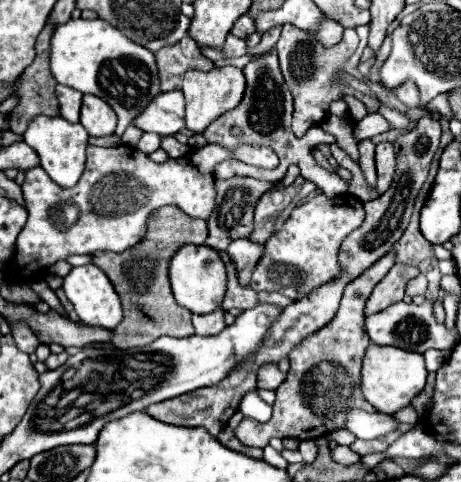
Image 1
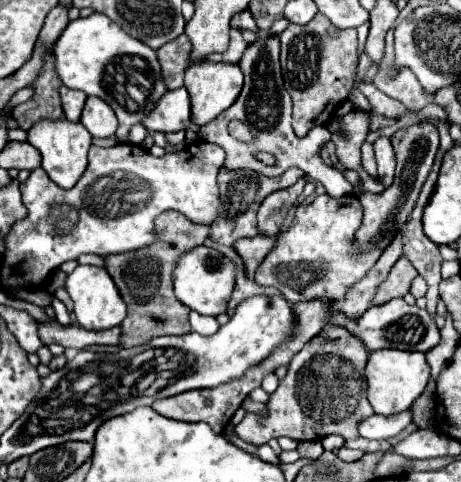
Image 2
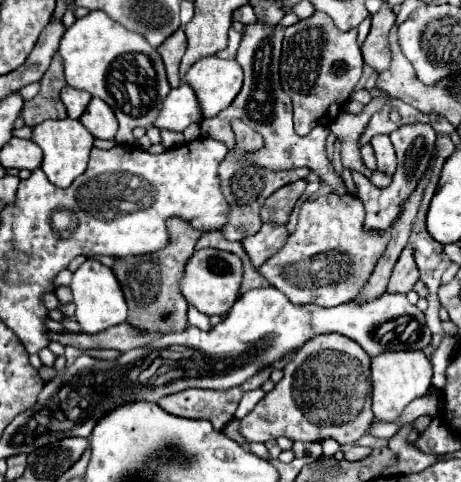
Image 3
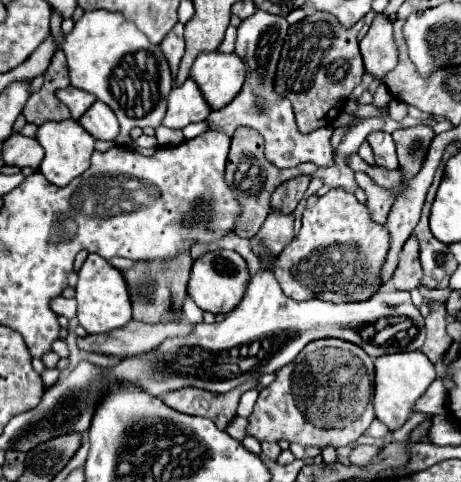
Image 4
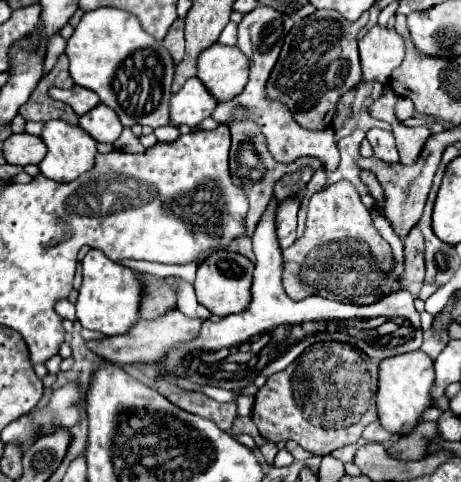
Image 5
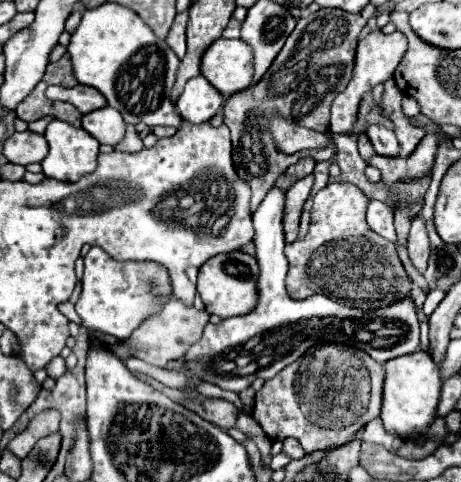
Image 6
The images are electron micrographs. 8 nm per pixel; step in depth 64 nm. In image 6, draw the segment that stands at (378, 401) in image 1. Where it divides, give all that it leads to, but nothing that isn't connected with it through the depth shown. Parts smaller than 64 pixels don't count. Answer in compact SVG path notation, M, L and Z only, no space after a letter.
M416 350L406 356L398 356L394 360L388 360L384 364L386 376L384 376L384 396L382 396L382 424L386 432L392 436L400 436L402 440L408 440L412 436L420 436L428 424L432 424L432 418L436 418L436 406L440 402L440 390L442 382L438 380L438 366L434 364L432 356L424 350Z

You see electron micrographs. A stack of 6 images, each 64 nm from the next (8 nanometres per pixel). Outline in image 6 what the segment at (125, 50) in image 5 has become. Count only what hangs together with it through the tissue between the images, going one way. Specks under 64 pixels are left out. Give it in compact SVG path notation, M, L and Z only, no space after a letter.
M102 4L94 10L86 10L70 38L68 54L76 80L84 86L96 88L106 98L108 106L122 114L126 124L144 122L148 126L180 128L180 118L170 102L170 90L180 60L130 8Z

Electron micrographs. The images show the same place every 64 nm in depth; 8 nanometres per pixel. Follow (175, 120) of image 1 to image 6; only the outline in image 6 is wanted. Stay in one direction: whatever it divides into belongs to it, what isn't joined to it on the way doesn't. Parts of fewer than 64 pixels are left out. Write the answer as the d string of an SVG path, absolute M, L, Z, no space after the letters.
M196 76L186 82L186 88L178 96L174 106L180 118L192 124L202 124L202 122L208 122L214 114L218 114L218 110L222 108L222 102L224 98L220 96L220 92L216 94L212 84L208 84L204 76Z

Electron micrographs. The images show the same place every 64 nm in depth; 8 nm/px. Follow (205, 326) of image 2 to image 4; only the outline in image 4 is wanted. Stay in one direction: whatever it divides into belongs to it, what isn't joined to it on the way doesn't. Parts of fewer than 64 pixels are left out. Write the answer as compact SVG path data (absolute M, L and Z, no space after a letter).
M187 295L184 301L184 318L186 318L188 322L192 322L192 324L202 324L202 322L204 322L202 314L204 314L204 312L202 312L190 296Z

